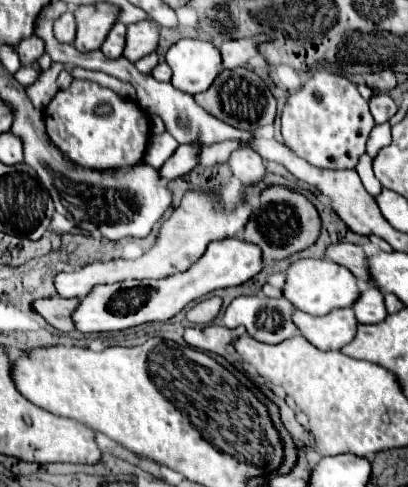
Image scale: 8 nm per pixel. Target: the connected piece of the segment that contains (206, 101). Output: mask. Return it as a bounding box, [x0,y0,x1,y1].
[194,67,276,131]

